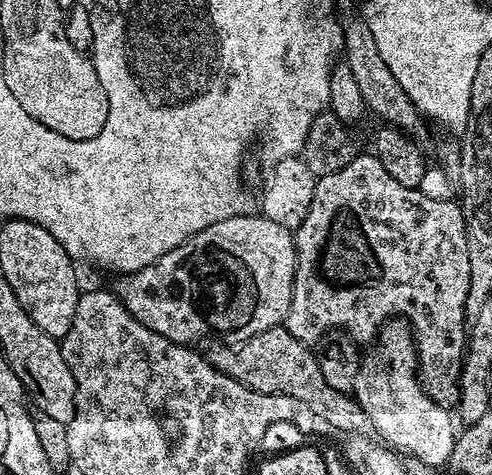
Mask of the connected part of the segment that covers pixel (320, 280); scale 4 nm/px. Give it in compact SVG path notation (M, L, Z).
M359 154L344 170L315 179L308 214L304 214L304 222L294 232L294 249L298 265L294 271L292 302L284 321L292 337L314 346L329 328L343 328L352 339L370 342L387 320L405 318L414 331L423 390L441 408L455 407L468 335L466 303L470 281L461 203L428 198L418 188L402 186L384 170L374 154Z

